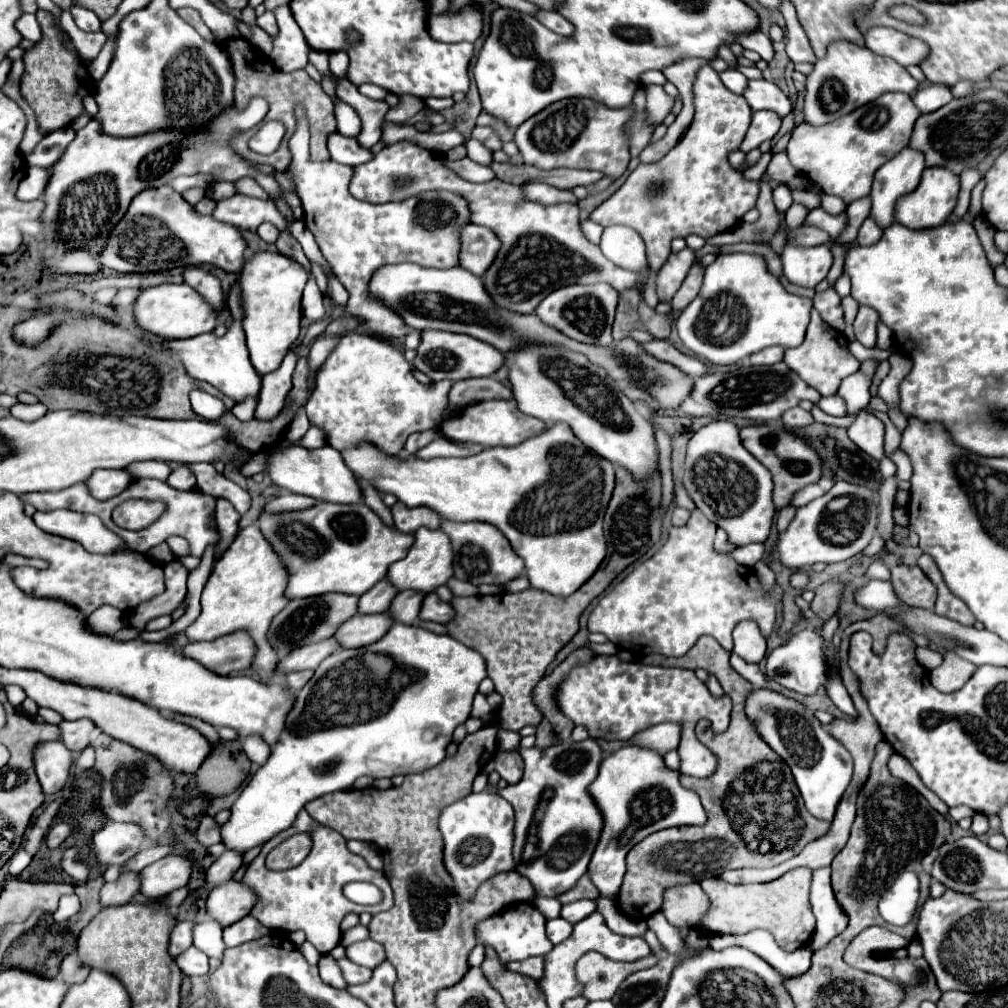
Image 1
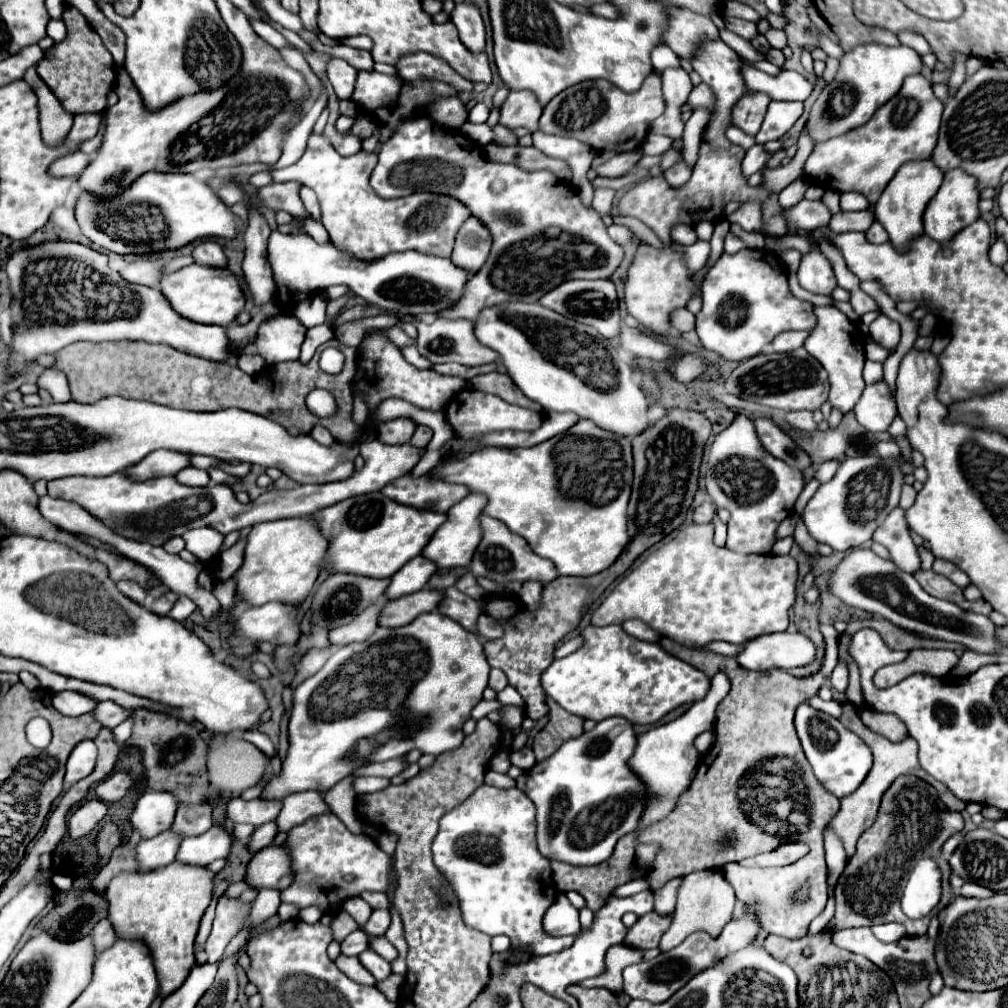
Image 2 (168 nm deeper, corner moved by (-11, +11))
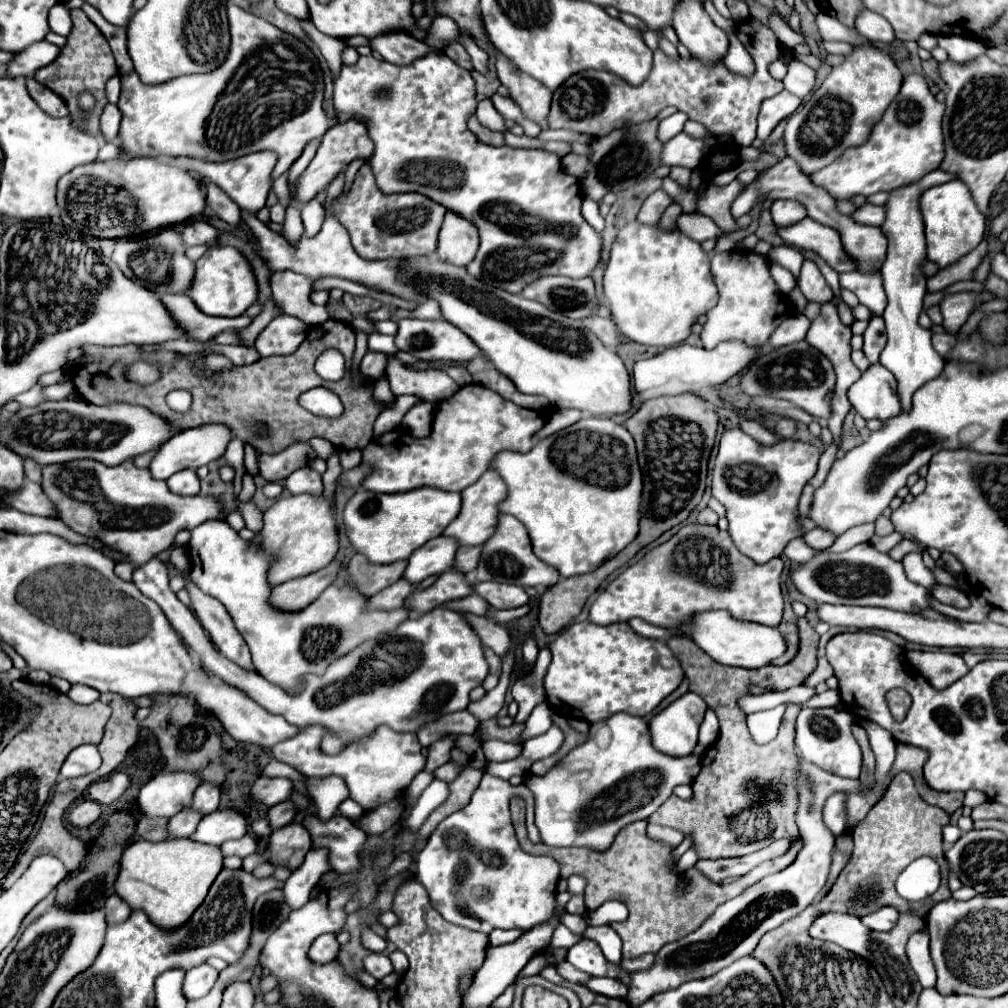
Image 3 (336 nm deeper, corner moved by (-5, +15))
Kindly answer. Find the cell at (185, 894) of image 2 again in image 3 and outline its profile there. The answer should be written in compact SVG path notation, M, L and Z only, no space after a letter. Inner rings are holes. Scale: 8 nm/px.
M173 838L163 842L133 842L121 856L121 872L115 892L135 910L143 908L147 916L163 928L177 928L205 900L213 880L223 868L219 846L199 844L191 838Z

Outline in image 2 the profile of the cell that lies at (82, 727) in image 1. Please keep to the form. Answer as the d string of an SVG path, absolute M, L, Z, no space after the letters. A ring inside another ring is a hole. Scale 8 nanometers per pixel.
M99 702L97 708L93 710L95 720L99 720L99 724L103 724L105 728L115 728L123 720L127 720L129 714L131 714L131 710L125 710L121 706L117 706L115 702Z

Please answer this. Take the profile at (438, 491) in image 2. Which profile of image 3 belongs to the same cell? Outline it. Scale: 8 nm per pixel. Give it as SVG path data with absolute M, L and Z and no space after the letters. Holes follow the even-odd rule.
M481 384L463 386L449 400L439 402L433 432L427 438L413 438L405 428L375 436L363 448L361 464L367 464L371 472L363 478L361 486L377 494L407 492L421 486L461 492L491 466L497 452L529 452L535 444L535 434L545 422L547 414L543 418L541 412L521 408Z

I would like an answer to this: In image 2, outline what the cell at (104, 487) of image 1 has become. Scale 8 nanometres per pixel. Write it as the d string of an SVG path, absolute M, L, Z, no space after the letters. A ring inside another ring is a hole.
M155 450L147 454L141 462L123 470L123 474L131 480L143 482L155 476L175 476L185 466L189 466L189 454L171 452L171 450Z

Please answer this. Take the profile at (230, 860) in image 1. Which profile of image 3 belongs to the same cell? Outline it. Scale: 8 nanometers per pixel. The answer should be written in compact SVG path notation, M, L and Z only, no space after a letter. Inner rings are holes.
M291 800L287 802L281 802L281 804L275 804L271 810L269 810L269 822L273 828L281 828L281 826L287 826L293 822L297 814L297 808Z

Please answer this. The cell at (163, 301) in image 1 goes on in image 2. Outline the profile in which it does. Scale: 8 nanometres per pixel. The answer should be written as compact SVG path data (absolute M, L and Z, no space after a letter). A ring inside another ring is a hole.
M191 264L169 276L163 276L159 290L177 314L181 314L187 320L199 322L199 324L227 326L235 320L235 316L245 306L245 298L239 288L239 282L235 280L235 276L229 270L219 272L217 268L203 268L199 264Z

